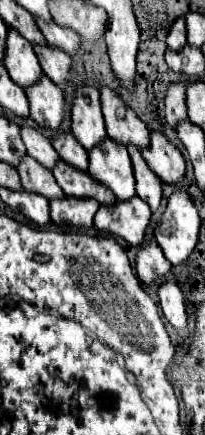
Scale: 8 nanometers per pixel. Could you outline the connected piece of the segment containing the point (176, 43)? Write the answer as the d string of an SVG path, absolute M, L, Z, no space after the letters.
M177 18L173 22L173 26L169 28L167 44L171 50L181 50L187 44L187 32L185 32L185 20L183 18Z

